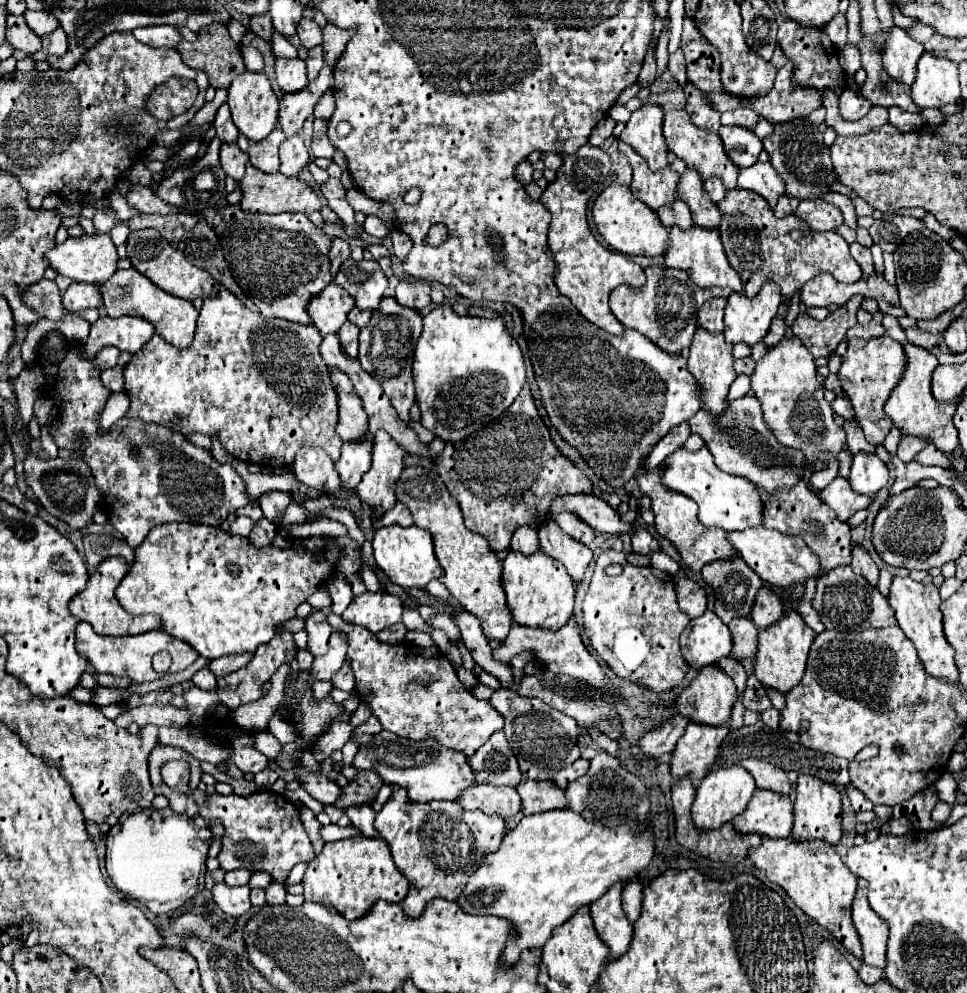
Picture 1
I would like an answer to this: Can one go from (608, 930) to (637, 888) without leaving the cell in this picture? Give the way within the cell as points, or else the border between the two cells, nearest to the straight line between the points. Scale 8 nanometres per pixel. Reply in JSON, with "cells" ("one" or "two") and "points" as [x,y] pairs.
{"cells":"two","points":[[624,884],[622,890],[622,908],[625,912],[625,917],[627,917],[627,919],[633,924]]}

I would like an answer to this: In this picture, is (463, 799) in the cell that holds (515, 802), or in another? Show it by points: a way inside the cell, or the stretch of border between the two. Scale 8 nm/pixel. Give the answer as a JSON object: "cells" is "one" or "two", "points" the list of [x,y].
{"cells":"one","points":[[509,794],[478,801]]}

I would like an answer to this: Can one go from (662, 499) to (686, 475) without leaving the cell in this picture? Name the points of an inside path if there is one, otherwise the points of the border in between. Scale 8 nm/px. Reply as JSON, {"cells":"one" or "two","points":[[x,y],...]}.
{"cells":"two","points":[[661,466],[660,482],[663,484],[663,487],[674,492],[674,494],[681,494],[692,499],[692,502],[696,503],[699,519]]}

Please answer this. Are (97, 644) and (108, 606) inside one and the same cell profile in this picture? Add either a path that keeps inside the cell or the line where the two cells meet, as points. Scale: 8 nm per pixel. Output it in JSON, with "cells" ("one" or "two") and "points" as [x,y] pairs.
{"cells":"two","points":[[80,621],[87,621],[101,635],[115,637],[137,636],[141,635],[141,633],[148,633],[160,628]]}

